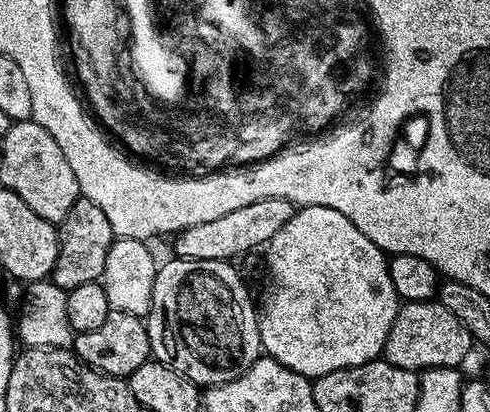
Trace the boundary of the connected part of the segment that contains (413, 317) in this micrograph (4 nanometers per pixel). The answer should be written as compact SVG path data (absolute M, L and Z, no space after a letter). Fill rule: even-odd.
M438 300L403 302L397 312L397 316L393 320L393 324L389 328L389 336L383 345L382 357L397 368L405 368L416 372L432 370L435 366L459 368L462 367L462 362L466 360L471 346L473 347L471 333L465 328L465 324L461 324L461 320L457 320L457 316L453 316L453 312L449 312L449 308L443 306L442 302Z

